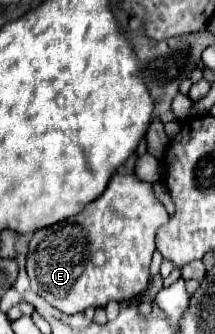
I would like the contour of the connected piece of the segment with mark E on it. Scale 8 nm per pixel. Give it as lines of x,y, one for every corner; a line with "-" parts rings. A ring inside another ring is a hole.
114,173
106,191
82,213
32,235
26,259
32,289
68,315
140,295
150,283
148,267
156,251
156,229
166,221
168,213
154,197
150,183
140,181
134,173

